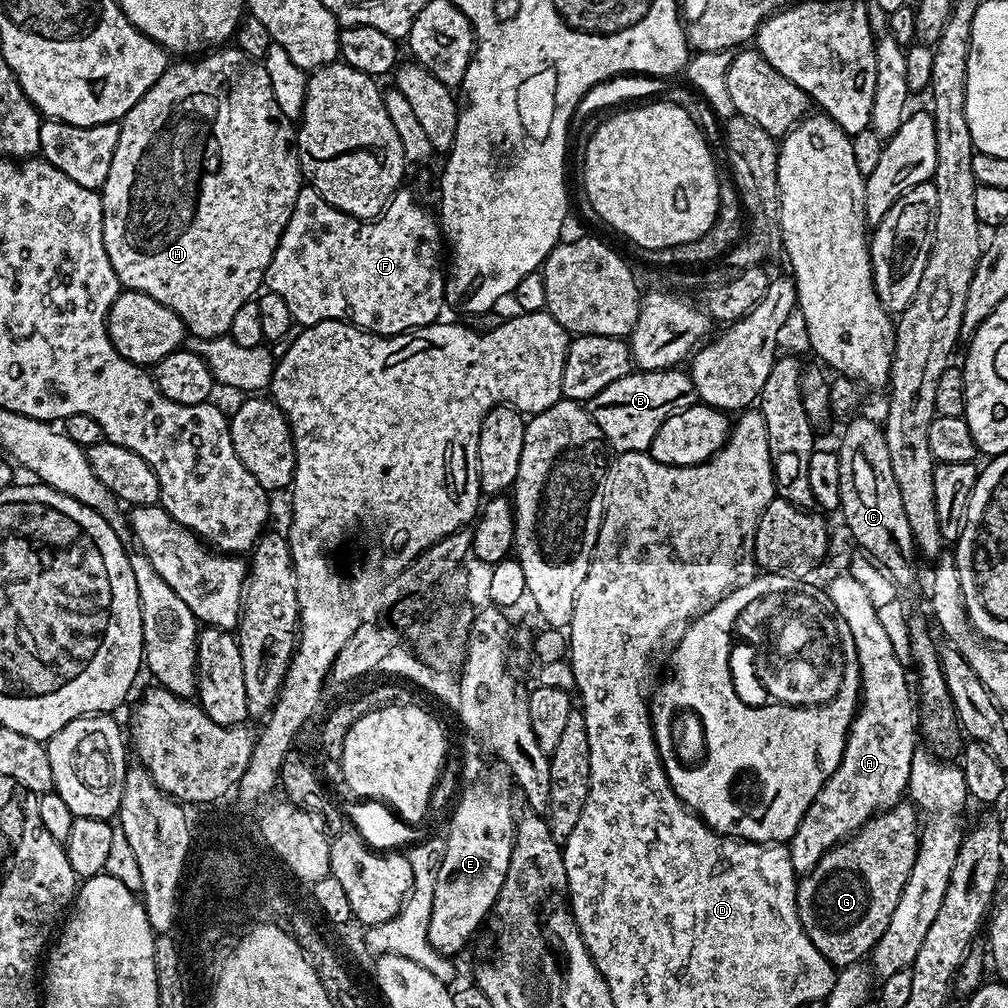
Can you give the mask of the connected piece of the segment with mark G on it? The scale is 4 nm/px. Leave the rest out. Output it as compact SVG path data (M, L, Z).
M911 803L894 804L871 816L859 830L853 832L847 840L835 844L810 871L799 877L796 885L798 918L823 959L834 966L859 964L875 948L886 926L890 926L894 906L898 906L898 898L902 898L910 870L914 870L921 827L917 809Z

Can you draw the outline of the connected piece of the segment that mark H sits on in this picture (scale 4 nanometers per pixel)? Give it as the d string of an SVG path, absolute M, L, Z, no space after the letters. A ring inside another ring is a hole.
M224 46L204 55L181 59L184 60L181 64L173 63L160 75L158 82L154 82L154 86L146 90L144 97L127 112L124 119L119 121L118 146L114 146L110 174L106 174L100 201L104 211L102 238L110 266L114 266L114 274L121 285L133 292L146 294L154 298L154 302L162 302L162 306L174 310L174 314L182 318L185 329L195 339L213 340L228 335L234 314L238 314L240 307L261 291L272 267L272 255L276 252L284 227L292 217L294 202L302 187L302 173L300 155L296 149L296 128L293 121L282 114L282 109L278 107L278 101L274 98L274 86L270 86L270 74L266 74L263 63L250 58L235 46Z

